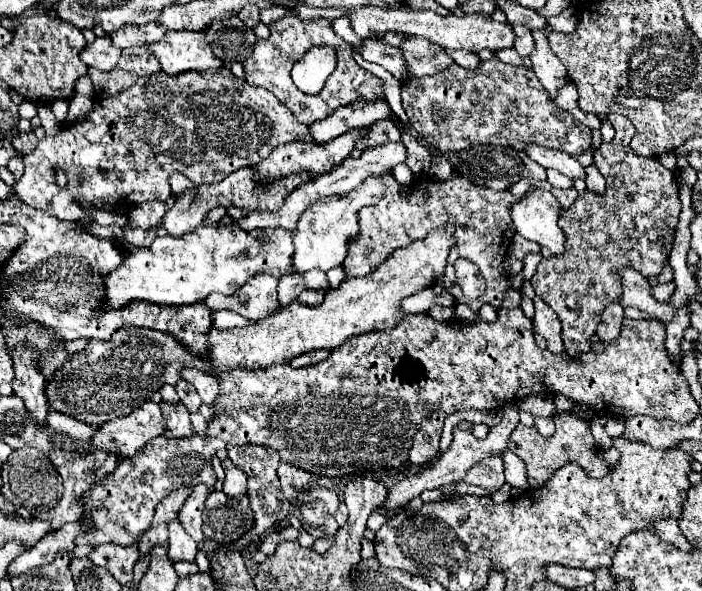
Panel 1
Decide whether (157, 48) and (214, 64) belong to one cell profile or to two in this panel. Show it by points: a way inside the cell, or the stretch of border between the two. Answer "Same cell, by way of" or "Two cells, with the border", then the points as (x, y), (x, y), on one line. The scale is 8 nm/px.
Same cell, by way of (168, 54)

